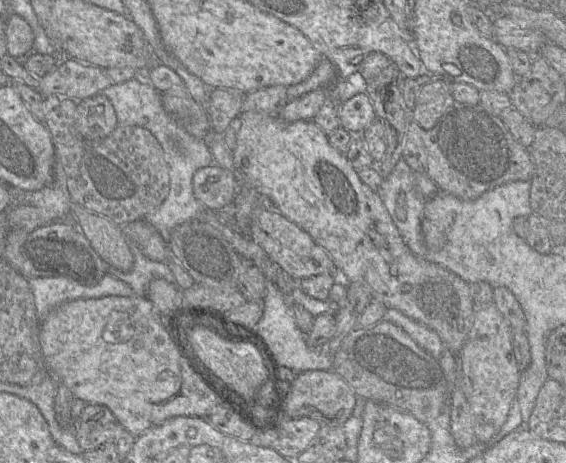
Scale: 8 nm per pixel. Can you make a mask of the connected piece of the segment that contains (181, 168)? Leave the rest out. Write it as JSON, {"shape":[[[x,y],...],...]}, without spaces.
{"shape":[[[145,77],[133,78],[121,84],[112,84],[101,93],[113,104],[119,126],[138,126],[149,130],[164,150],[169,169],[170,188],[165,200],[152,212],[144,216],[169,244],[172,230],[185,222],[199,220],[205,209],[196,199],[193,191],[193,176],[197,170],[216,165],[210,147],[205,140],[187,133],[165,110],[161,93]]]}

